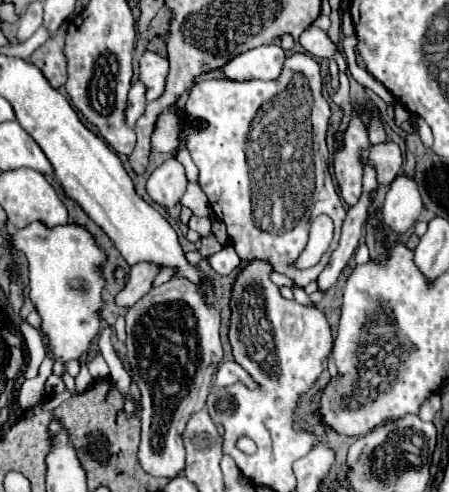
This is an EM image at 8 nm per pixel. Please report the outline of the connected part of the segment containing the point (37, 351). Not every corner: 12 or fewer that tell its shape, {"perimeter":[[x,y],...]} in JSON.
{"perimeter":[[21,324],[27,348],[29,368],[25,378],[37,374],[45,358],[45,346],[35,328]]}

